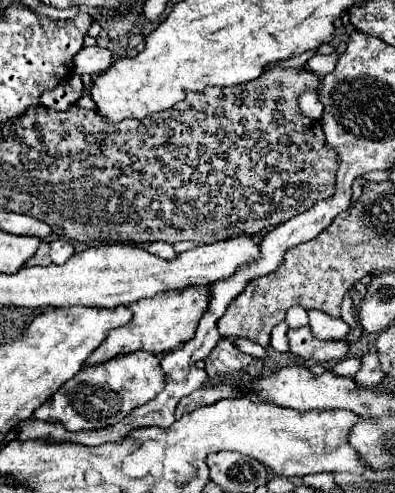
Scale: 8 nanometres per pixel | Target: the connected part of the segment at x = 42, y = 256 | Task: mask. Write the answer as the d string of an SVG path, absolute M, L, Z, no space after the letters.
M42 241L42 243L40 243L40 247L38 247L38 251L36 251L36 255L34 255L26 265L40 265L40 267L50 265L52 261L50 261L48 251L50 251L50 243L48 243L48 241Z

